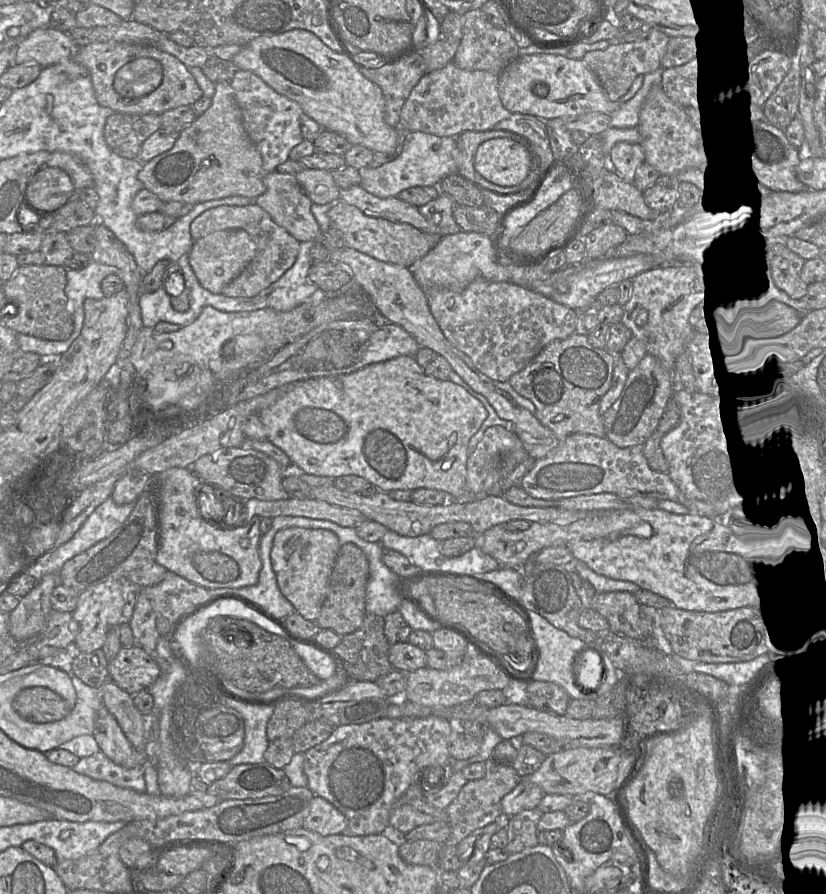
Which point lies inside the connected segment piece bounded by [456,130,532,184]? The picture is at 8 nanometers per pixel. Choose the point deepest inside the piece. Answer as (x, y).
(467, 142)

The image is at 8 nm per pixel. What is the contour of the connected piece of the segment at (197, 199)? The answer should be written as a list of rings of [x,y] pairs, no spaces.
[[[227,82],[216,83],[215,89],[210,107],[179,133],[170,150],[145,163],[138,173],[144,189],[154,193],[164,203],[183,201],[198,204],[230,196],[257,198],[266,191],[262,157],[244,129],[234,89]]]

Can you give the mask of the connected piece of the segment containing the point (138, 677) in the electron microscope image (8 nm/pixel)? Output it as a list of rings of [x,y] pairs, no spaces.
[[[139,645],[121,647],[109,662],[108,671],[109,679],[131,695],[149,689],[161,675],[152,655]]]

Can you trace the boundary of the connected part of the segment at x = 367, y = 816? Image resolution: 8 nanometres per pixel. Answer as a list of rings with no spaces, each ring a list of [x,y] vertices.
[[[439,716],[398,719],[382,717],[362,724],[339,726],[327,740],[305,752],[304,771],[308,787],[315,796],[326,799],[344,814],[347,828],[343,834],[383,834],[390,825],[392,809],[412,784],[420,783],[422,772],[430,766],[445,765],[452,761],[449,743],[454,732],[455,725]]]

